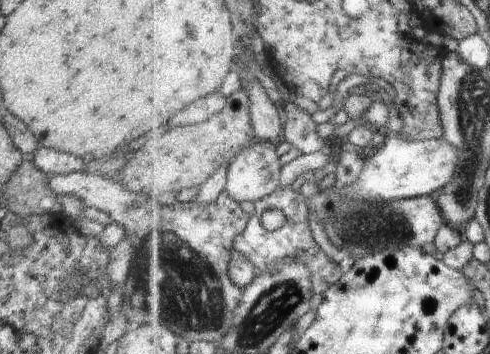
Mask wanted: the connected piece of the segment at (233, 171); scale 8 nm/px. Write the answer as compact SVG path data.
M254 140L249 147L245 147L240 155L237 155L228 165L228 183L226 191L234 197L238 203L249 201L259 202L270 197L279 190L282 181L281 159L277 155L277 144Z

